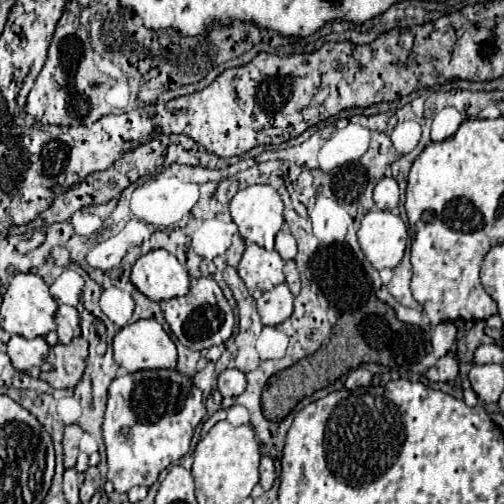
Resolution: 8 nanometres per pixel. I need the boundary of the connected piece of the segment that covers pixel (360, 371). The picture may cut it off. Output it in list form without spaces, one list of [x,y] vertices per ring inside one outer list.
[[[357,368],[357,370],[351,370],[347,380],[345,380],[345,388],[351,390],[351,388],[357,388],[357,386],[369,386],[371,384],[371,378],[373,374],[365,368]]]

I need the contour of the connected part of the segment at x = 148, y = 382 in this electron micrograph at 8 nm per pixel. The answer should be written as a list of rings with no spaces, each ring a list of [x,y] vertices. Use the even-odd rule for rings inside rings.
[[[145,370],[127,376],[117,376],[109,386],[109,400],[103,424],[103,438],[107,446],[107,478],[115,484],[117,492],[127,492],[133,486],[151,486],[157,482],[159,472],[171,462],[177,462],[189,452],[189,444],[197,424],[205,416],[203,392],[193,384],[191,378],[177,370]]]

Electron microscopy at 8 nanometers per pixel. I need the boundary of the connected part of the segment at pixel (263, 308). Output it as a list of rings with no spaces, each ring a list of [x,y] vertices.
[[[279,284],[269,292],[263,292],[257,300],[257,310],[263,326],[277,326],[293,314],[293,294],[287,284]]]

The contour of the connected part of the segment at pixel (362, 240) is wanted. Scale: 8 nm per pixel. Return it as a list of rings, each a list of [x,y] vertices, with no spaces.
[[[369,210],[359,228],[359,244],[365,258],[377,268],[395,268],[407,246],[405,222],[383,210]]]

